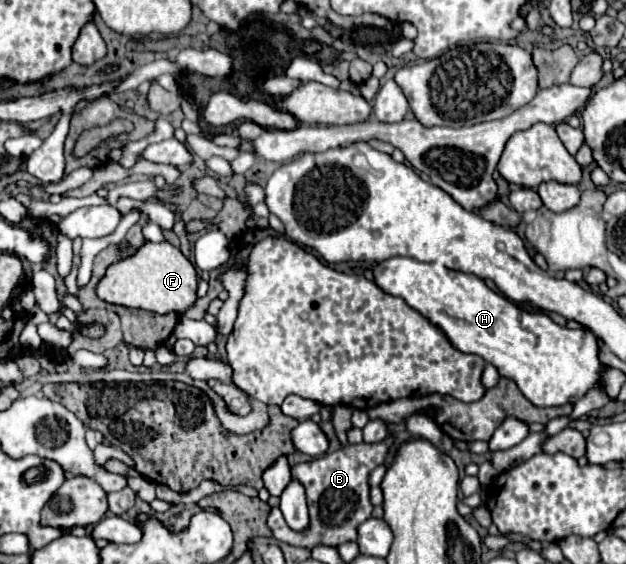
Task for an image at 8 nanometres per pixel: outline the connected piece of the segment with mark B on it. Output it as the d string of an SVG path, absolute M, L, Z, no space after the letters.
M392 434L378 442L378 444L356 444L356 446L344 446L336 452L330 452L318 460L312 460L312 462L304 462L304 464L296 464L292 468L292 478L296 482L300 482L304 488L306 488L306 498L308 498L308 508L310 508L310 530L306 534L294 534L292 536L292 542L286 542L290 546L304 546L304 548L312 548L316 544L326 544L326 546L338 546L342 542L348 542L348 540L356 540L356 528L368 520L372 516L372 502L370 502L370 472L384 464L386 456L388 456L388 448L392 446L394 438Z

